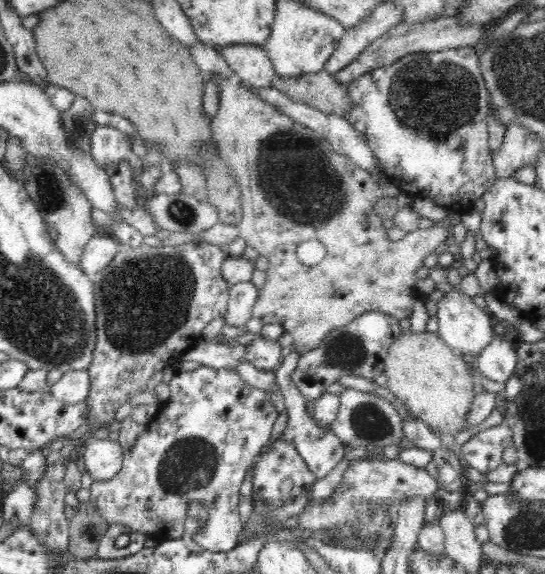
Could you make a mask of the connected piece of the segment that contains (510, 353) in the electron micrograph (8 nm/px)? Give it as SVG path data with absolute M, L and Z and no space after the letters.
M495 337L476 359L476 366L482 375L493 381L509 384L517 365L517 344L514 341L504 341L502 337Z

